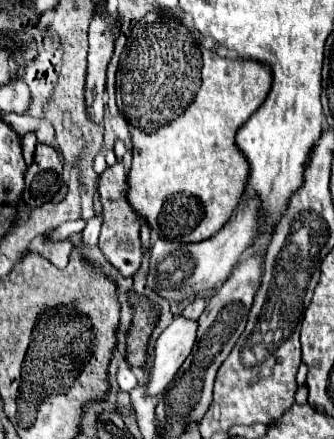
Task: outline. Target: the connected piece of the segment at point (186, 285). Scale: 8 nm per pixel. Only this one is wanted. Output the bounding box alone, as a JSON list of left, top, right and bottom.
[147,197,261,303]

